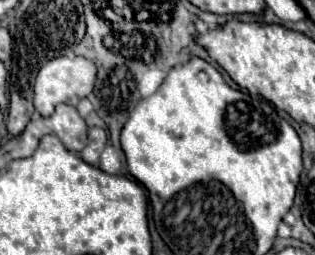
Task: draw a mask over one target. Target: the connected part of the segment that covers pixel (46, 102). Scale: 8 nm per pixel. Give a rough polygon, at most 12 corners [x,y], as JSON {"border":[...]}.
{"border":[[59,56],[35,78],[35,110],[51,116],[61,102],[91,94],[95,64]]}

